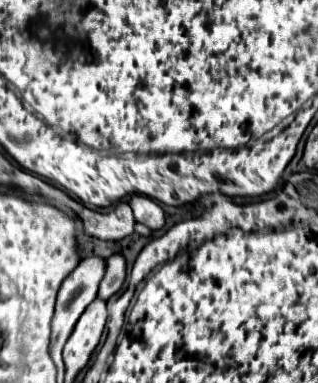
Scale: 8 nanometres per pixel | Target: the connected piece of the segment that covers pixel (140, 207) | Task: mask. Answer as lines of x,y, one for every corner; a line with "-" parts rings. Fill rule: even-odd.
133,195
129,199
129,207
133,209
133,215
135,215
135,221
137,223
143,223
147,225
149,229
161,229
163,223
165,223
165,213
163,209
151,201
149,197
143,197
143,195

